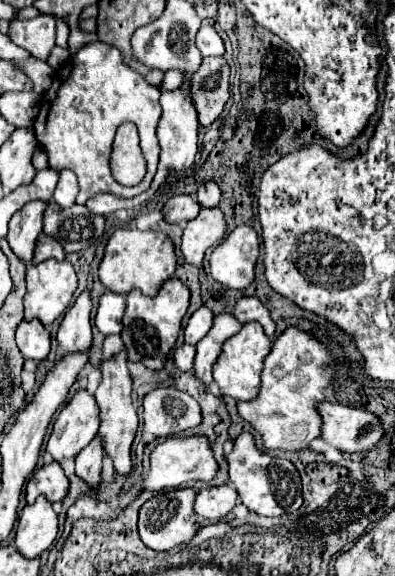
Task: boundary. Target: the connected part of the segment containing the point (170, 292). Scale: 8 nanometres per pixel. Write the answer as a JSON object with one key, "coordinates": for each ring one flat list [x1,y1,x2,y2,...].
{"coordinates":[[177,277,167,279,159,287,155,297,143,295,139,289,133,289,127,295,127,309,123,315,123,331,121,331,121,339,125,343,129,361,141,361,149,369,161,369,177,341,181,319,187,313,187,309,189,309,189,289]]}

